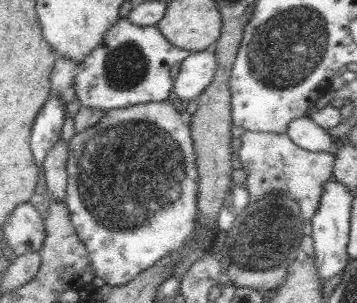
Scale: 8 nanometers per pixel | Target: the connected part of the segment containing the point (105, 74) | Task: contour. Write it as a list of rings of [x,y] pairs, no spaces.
[[[127,18],[115,20],[105,36],[103,44],[95,46],[95,50],[83,60],[82,66],[77,69],[75,94],[83,107],[93,107],[101,111],[111,111],[116,108],[125,108],[141,103],[160,103],[172,98],[174,81],[171,78],[171,67],[189,56],[191,51],[183,50],[171,44],[157,26],[135,26]]]

